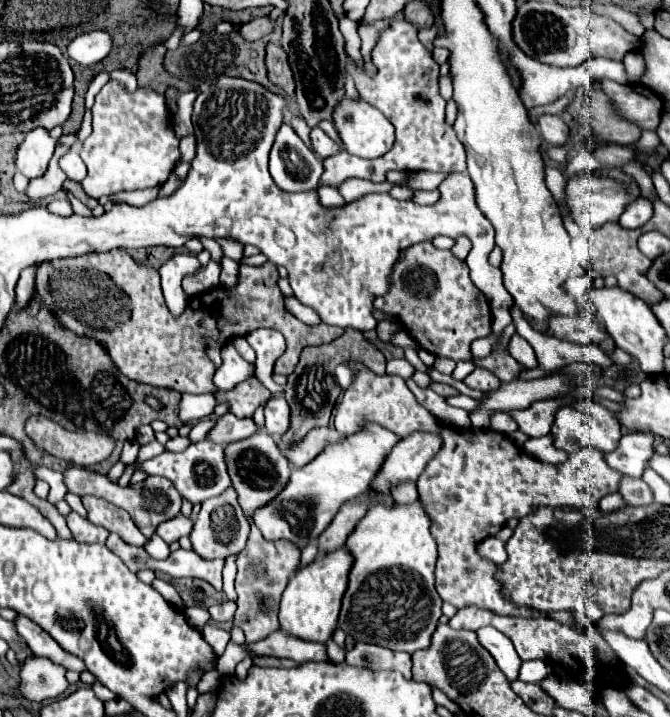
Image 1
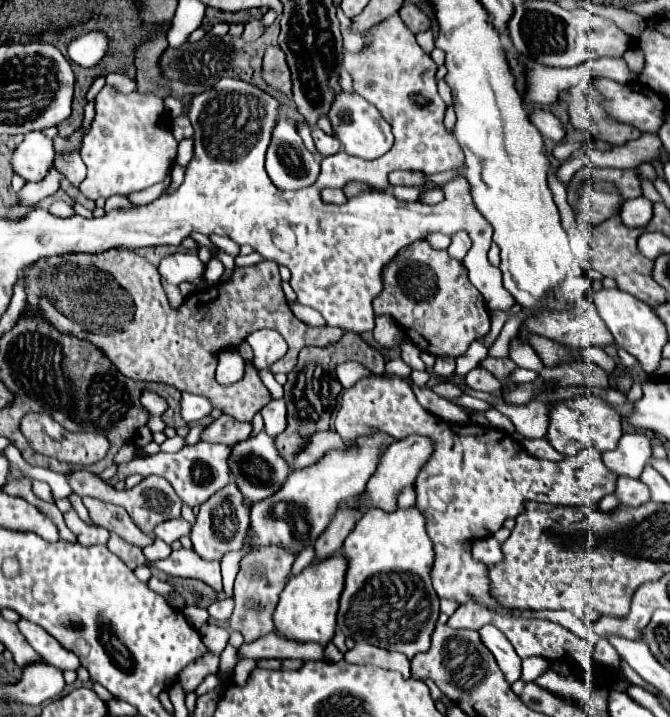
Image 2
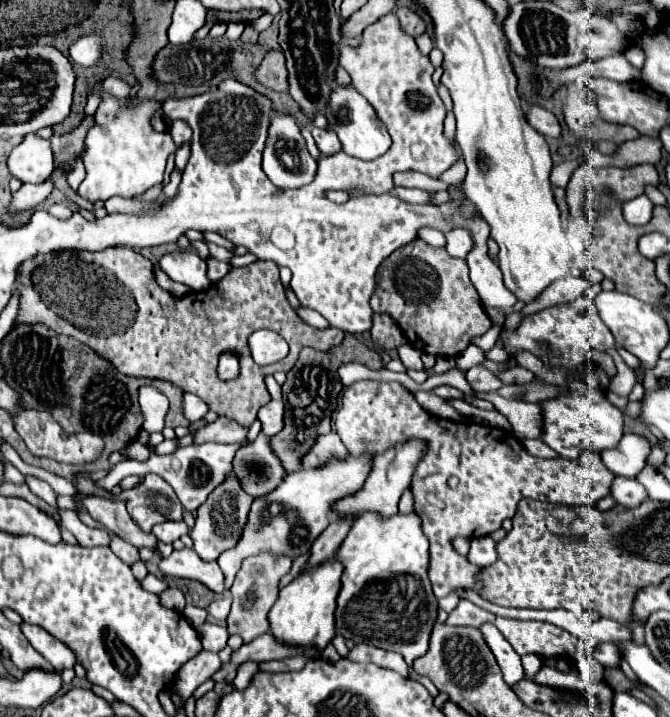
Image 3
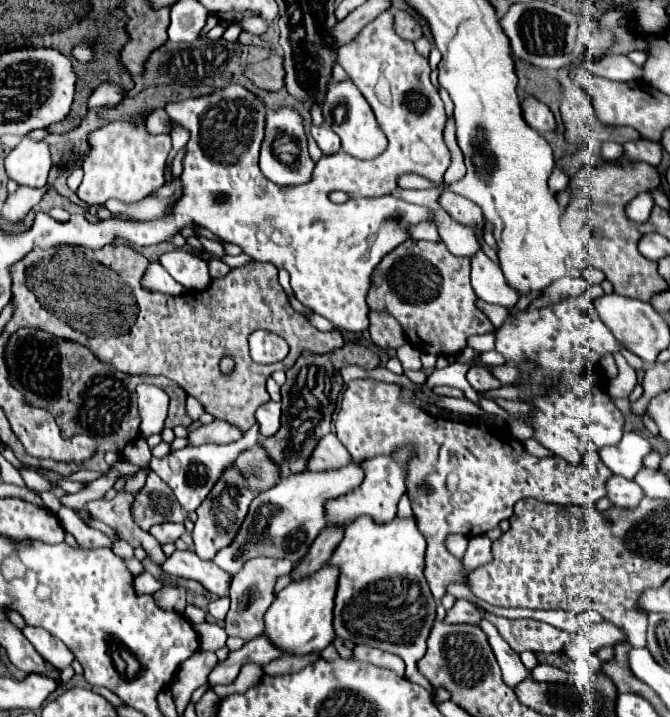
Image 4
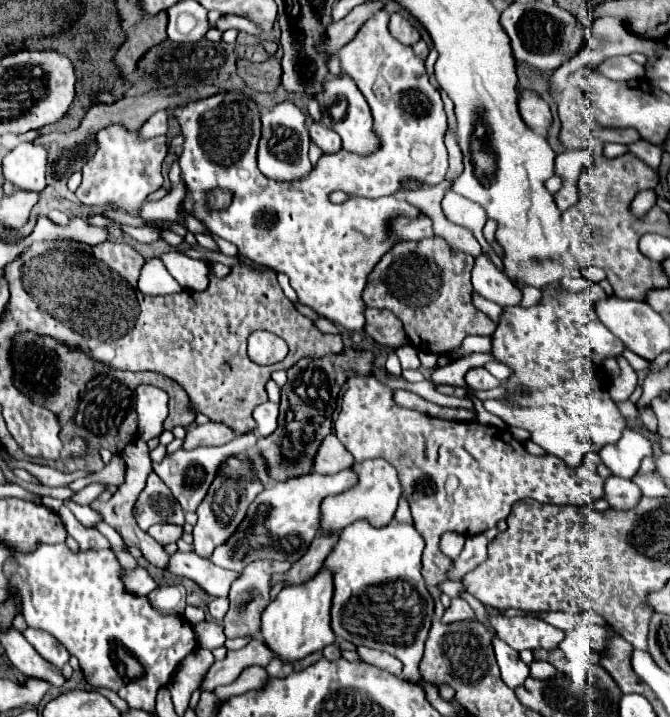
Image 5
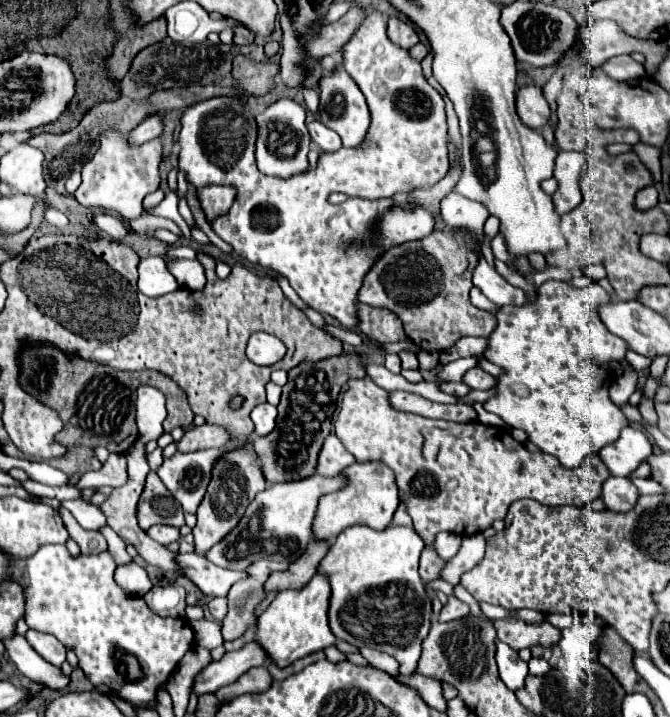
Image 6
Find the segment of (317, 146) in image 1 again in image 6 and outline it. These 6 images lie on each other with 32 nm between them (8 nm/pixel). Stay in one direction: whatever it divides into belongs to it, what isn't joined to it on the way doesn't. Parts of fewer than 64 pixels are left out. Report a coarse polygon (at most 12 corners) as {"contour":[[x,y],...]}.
{"contour":[[320,120],[308,124],[312,142],[324,152],[342,148],[340,136]]}

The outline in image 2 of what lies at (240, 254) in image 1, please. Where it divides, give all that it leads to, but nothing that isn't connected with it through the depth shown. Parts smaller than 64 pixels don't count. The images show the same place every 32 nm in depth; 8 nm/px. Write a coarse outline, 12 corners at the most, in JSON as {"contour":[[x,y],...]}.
{"contour":[[210,236],[210,240],[226,254],[236,258],[240,246],[234,240],[222,236]]}

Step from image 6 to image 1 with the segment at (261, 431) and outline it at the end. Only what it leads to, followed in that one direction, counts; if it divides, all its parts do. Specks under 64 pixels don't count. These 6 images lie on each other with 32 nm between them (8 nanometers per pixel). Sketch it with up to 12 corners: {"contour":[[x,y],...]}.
{"contour":[[288,402],[266,404],[266,432],[282,436],[288,430]]}

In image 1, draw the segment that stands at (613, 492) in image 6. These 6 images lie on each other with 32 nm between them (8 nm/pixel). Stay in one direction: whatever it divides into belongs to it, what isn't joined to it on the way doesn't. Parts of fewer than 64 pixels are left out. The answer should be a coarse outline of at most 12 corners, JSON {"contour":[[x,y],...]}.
{"contour":[[624,476],[620,494],[630,506],[654,502],[644,480]]}

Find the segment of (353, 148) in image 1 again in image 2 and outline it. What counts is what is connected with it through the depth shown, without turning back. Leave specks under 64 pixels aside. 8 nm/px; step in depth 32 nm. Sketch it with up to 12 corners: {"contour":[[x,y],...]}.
{"contour":[[340,92],[330,122],[350,156],[394,144],[390,124],[358,94]]}

